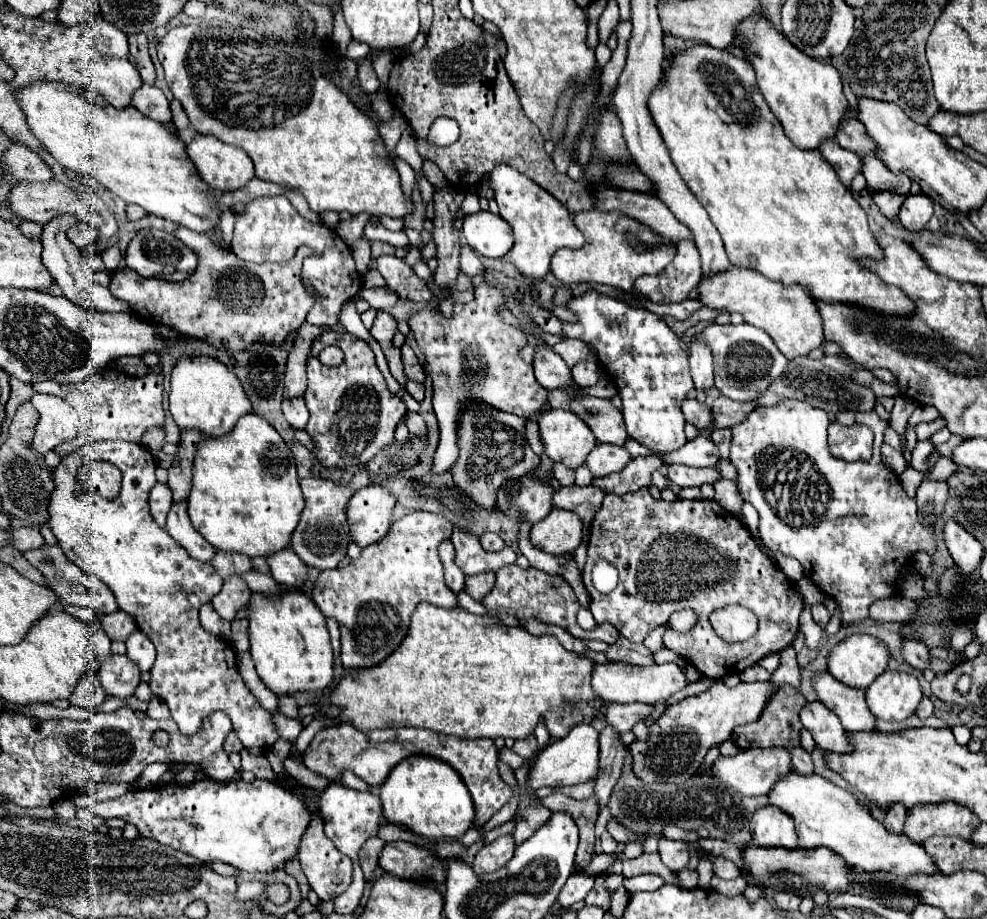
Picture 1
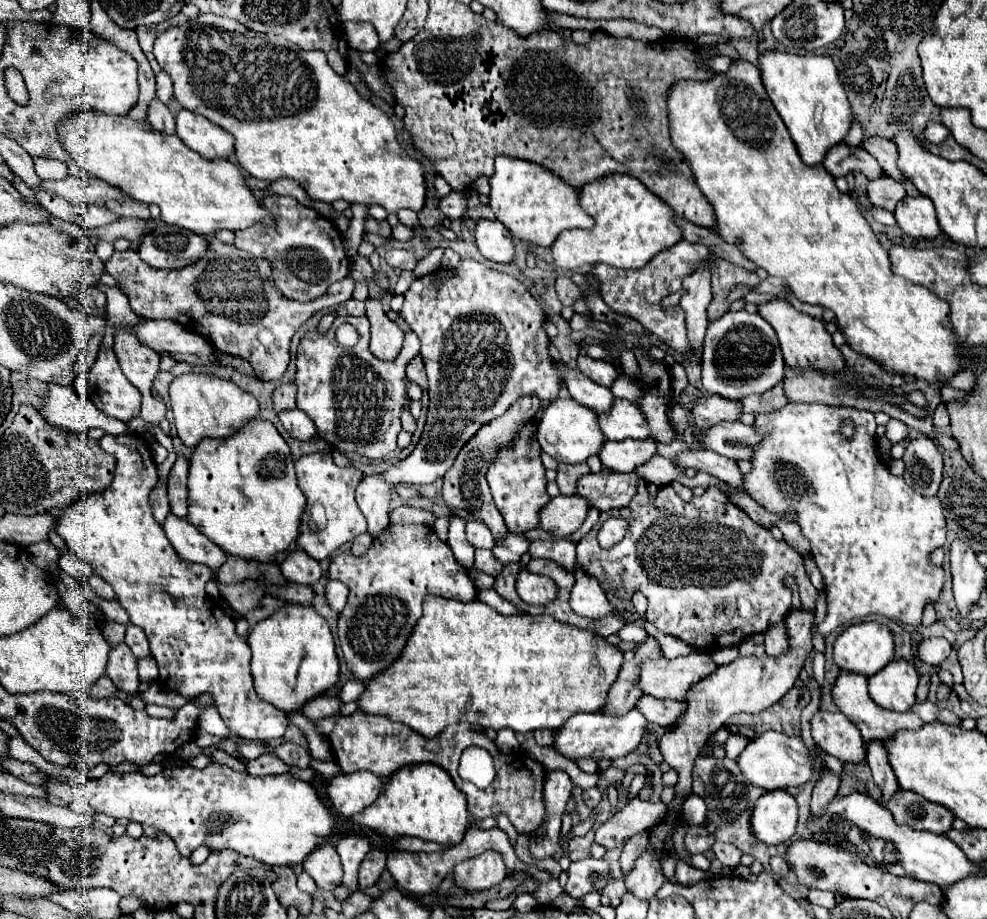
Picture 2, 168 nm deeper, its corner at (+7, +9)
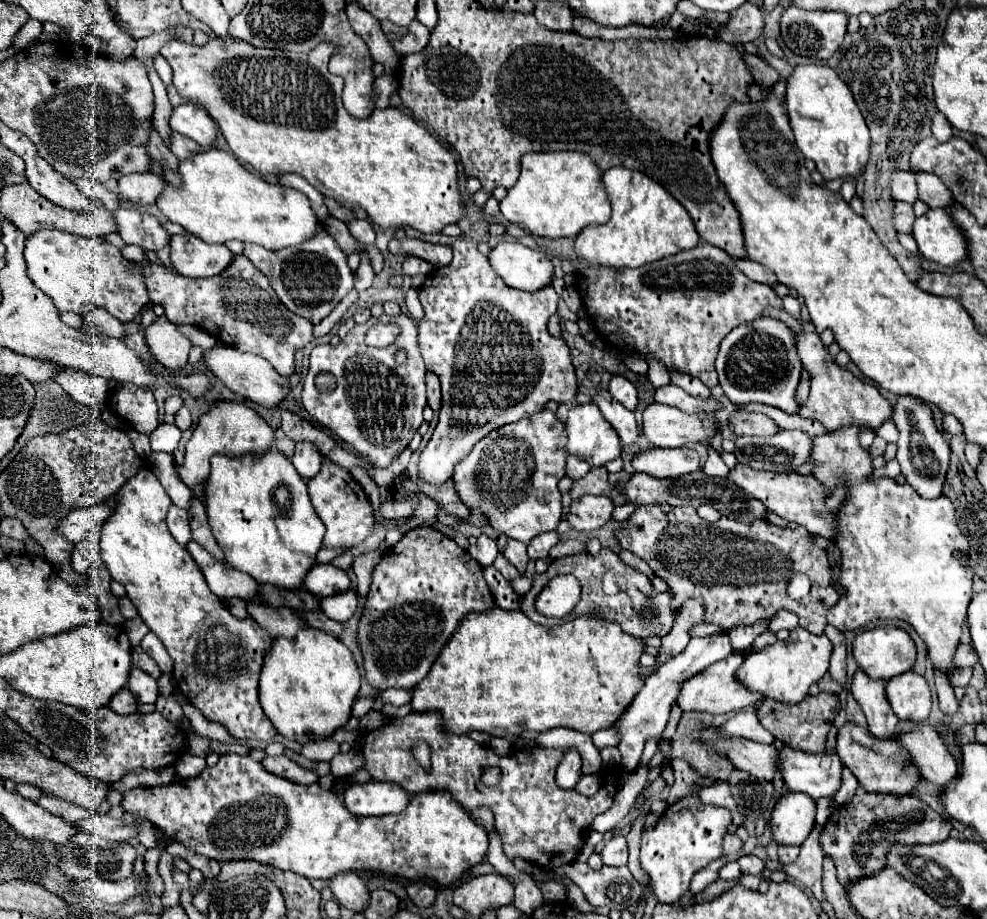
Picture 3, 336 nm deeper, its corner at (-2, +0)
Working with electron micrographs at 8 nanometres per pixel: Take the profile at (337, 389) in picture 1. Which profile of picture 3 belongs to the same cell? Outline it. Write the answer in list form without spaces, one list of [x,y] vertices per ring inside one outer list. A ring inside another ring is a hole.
[[[383,314],[381,318],[371,318],[369,322],[359,324],[353,330],[349,330],[349,334],[345,338],[341,338],[337,348],[331,348],[329,344],[321,344],[321,346],[313,348],[313,352],[309,356],[309,372],[307,372],[307,378],[303,384],[303,406],[309,412],[309,416],[315,418],[325,428],[329,428],[337,440],[349,444],[351,450],[355,450],[359,456],[369,458],[373,466],[387,468],[409,446],[413,434],[417,432],[417,428],[423,422],[423,408],[427,404],[425,372],[427,370],[425,370],[425,364],[423,364],[423,358],[421,358],[421,352],[417,346],[417,326],[413,324],[413,320],[405,314],[399,314],[395,318]],[[375,324],[395,324],[401,332],[391,346],[373,348],[373,346],[365,344],[365,334]],[[399,348],[407,350],[407,362],[403,366],[397,366],[393,360],[393,354]],[[323,372],[333,376],[333,380],[335,380],[333,386],[317,382]]]

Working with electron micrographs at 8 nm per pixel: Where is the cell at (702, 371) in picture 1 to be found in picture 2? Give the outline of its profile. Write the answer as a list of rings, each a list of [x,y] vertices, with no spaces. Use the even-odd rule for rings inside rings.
[[[704,263],[702,269],[688,275],[682,285],[682,299],[680,307],[686,313],[686,327],[688,337],[694,345],[694,351],[702,351],[702,341],[706,335],[708,319],[706,319],[706,307],[712,299],[710,291],[710,265]]]

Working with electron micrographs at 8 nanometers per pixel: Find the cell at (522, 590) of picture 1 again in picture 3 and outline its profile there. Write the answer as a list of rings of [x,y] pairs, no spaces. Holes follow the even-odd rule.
[[[601,550],[595,558],[591,554],[577,554],[577,556],[567,556],[567,558],[557,558],[549,564],[549,568],[543,572],[543,574],[535,574],[533,576],[533,586],[527,594],[523,594],[523,602],[521,602],[521,612],[525,612],[535,624],[541,624],[541,626],[559,626],[561,622],[567,622],[567,620],[575,620],[575,618],[581,618],[581,616],[589,616],[591,612],[599,612],[599,618],[605,620],[605,622],[617,622],[623,632],[635,636],[635,638],[649,638],[649,636],[665,636],[671,626],[673,626],[673,616],[669,612],[669,594],[663,592],[663,594],[657,594],[651,586],[651,580],[641,574],[641,572],[635,572],[633,568],[625,566],[619,556],[611,550]],[[605,570],[617,570],[621,572],[623,576],[623,588],[619,588],[617,594],[607,594],[603,590],[603,576],[605,576]],[[559,574],[573,574],[579,584],[581,584],[581,600],[579,604],[575,606],[575,610],[565,616],[565,620],[557,620],[557,618],[545,618],[541,614],[537,614],[533,602],[537,598],[537,594],[547,586],[547,582]]]

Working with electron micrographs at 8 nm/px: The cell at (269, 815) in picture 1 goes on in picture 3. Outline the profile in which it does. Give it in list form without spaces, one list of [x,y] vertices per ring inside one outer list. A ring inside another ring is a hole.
[[[221,754],[213,768],[205,768],[195,778],[185,778],[173,784],[155,788],[133,788],[123,792],[121,806],[125,814],[149,820],[161,830],[165,840],[183,844],[193,854],[209,860],[255,860],[283,872],[295,872],[307,880],[329,880],[341,872],[385,872],[407,880],[435,880],[439,886],[449,886],[473,864],[483,862],[489,838],[481,826],[473,822],[469,812],[449,794],[449,790],[427,790],[413,794],[407,808],[395,816],[359,818],[345,810],[339,798],[321,790],[319,784],[301,786],[281,776],[269,774],[259,760],[239,754]]]

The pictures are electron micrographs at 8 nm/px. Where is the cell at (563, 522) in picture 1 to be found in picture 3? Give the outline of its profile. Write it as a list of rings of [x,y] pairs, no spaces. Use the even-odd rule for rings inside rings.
[[[583,496],[573,500],[565,520],[575,532],[595,532],[613,514],[613,502],[607,496]]]

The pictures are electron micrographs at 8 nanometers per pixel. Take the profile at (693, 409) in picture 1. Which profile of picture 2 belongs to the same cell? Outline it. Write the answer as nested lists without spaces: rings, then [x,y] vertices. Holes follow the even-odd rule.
[[[708,395],[696,401],[692,409],[698,427],[710,429],[712,425],[718,425],[722,421],[738,421],[742,415],[742,403],[724,399],[720,395]]]

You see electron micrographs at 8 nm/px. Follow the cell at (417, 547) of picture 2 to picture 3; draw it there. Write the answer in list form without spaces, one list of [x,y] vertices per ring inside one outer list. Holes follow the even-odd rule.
[[[415,528],[403,534],[403,538],[389,548],[371,574],[371,590],[357,626],[357,646],[363,654],[363,668],[367,682],[375,690],[401,688],[409,690],[419,684],[437,654],[457,628],[459,620],[467,612],[489,610],[495,606],[493,594],[487,588],[487,582],[481,572],[481,564],[469,556],[463,548],[455,544],[449,536],[433,528]]]

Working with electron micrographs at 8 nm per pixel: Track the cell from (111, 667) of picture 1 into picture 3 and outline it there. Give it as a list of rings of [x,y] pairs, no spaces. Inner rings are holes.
[[[131,668],[127,688],[141,704],[153,704],[157,700],[157,680],[145,674],[141,668]]]

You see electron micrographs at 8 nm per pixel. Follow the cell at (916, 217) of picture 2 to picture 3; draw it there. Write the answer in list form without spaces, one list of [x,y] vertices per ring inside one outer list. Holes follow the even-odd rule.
[[[931,208],[927,214],[915,220],[913,238],[919,246],[919,252],[937,264],[955,266],[967,258],[963,234],[941,208]]]

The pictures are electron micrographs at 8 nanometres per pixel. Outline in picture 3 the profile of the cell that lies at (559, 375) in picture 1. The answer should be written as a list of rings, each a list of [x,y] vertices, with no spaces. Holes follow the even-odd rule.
[[[599,390],[593,396],[593,402],[599,406],[605,420],[615,428],[623,446],[637,442],[639,430],[637,430],[637,422],[635,422],[635,416],[633,416],[631,410],[621,406],[621,402],[617,402],[607,390]]]

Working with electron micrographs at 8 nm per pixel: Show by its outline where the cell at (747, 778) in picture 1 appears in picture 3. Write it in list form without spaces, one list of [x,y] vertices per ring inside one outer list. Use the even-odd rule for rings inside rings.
[[[785,744],[777,750],[777,774],[789,792],[803,792],[813,800],[833,796],[841,786],[843,764],[835,752],[811,754]]]

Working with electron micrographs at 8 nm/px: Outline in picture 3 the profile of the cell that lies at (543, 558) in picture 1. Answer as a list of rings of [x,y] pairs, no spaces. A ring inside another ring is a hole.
[[[563,540],[557,546],[553,546],[553,550],[549,552],[549,558],[557,560],[557,558],[581,554],[581,552],[587,552],[587,546],[583,542],[579,542],[579,540]]]

